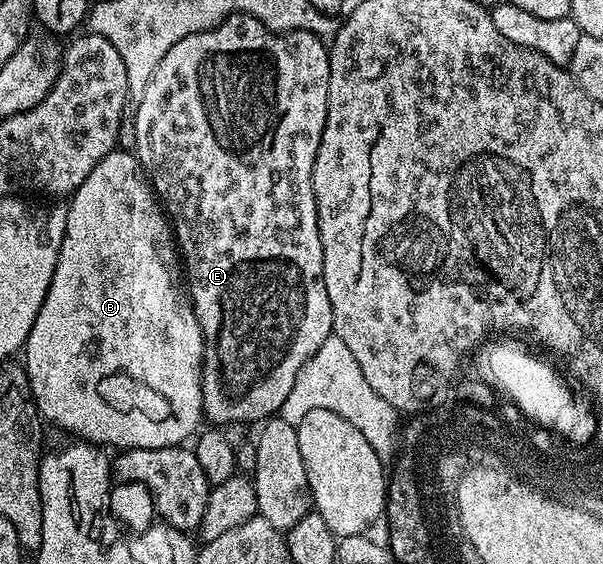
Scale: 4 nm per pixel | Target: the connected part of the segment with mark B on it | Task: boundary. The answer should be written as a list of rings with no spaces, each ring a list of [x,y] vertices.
[[[122,150],[111,152],[105,158],[101,158],[101,162],[97,162],[97,166],[89,174],[89,178],[85,178],[85,182],[81,182],[79,189],[70,197],[69,203],[67,204],[65,238],[61,242],[57,266],[53,270],[53,282],[49,282],[49,290],[45,294],[45,302],[41,302],[41,310],[33,322],[33,330],[29,334],[29,338],[25,345],[25,353],[27,352],[27,360],[25,359],[27,377],[31,383],[31,393],[35,399],[35,404],[39,407],[40,417],[47,422],[52,420],[57,427],[64,428],[67,432],[72,432],[72,434],[75,435],[72,437],[78,438],[80,441],[90,442],[96,446],[108,446],[107,444],[112,444],[115,450],[126,450],[129,448],[173,448],[182,445],[184,442],[190,441],[192,437],[200,431],[201,425],[199,425],[199,423],[204,423],[205,420],[203,415],[203,395],[201,394],[201,378],[203,377],[203,331],[197,322],[194,304],[191,303],[190,299],[188,299],[184,293],[183,296],[179,293],[179,284],[181,288],[181,268],[177,263],[177,248],[173,243],[173,229],[147,176],[143,173],[142,166],[139,165],[138,156],[131,150],[127,150],[127,152],[122,152]]]

